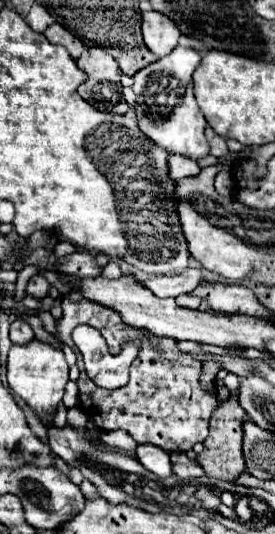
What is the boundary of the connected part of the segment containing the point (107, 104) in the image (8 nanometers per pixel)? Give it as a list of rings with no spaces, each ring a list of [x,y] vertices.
[[[90,46],[78,58],[78,66],[88,74],[88,80],[78,86],[78,94],[96,110],[124,114],[128,102],[122,94],[118,62],[98,46]]]

